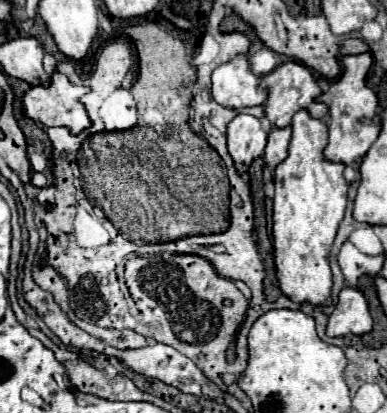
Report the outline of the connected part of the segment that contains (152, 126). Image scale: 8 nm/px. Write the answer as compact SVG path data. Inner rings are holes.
M144 23L144 25L130 25L126 27L126 35L134 41L136 49L138 49L138 59L140 59L140 73L136 83L132 85L132 95L138 103L138 127L132 127L130 131L104 131L104 133L96 133L92 135L86 145L80 149L78 153L78 167L82 173L82 189L88 197L88 201L92 205L98 205L106 217L114 223L114 227L130 241L134 243L166 243L166 241L176 241L182 237L190 237L190 235L210 235L210 233L224 233L230 227L230 183L228 183L228 175L226 169L222 167L222 159L220 155L208 145L206 139L202 139L200 135L196 135L190 125L188 125L188 113L190 113L190 101L192 101L192 91L194 91L194 83L196 83L196 69L190 61L190 55L186 51L186 45L172 37L164 27L156 25L156 23Z

